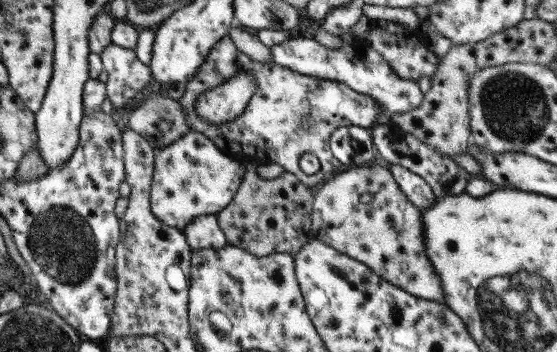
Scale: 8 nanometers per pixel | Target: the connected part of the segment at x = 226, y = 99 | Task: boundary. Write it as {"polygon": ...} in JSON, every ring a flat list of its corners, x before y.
{"polygon":[[239,68,226,82,196,96,194,113,202,117,208,126,222,126,244,111,246,101,254,93,254,89,256,89,254,76]]}

